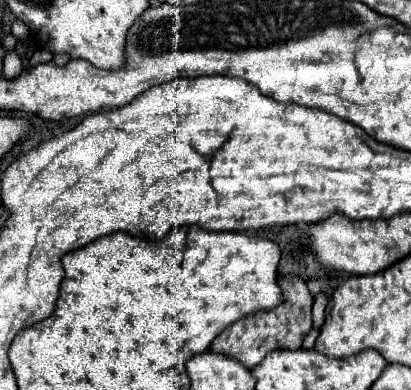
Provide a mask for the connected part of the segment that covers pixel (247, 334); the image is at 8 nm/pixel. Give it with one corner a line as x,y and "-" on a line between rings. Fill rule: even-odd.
279,278
279,288
283,292
283,302
279,306
275,306
273,310
261,310
261,312
249,314
245,318
239,318
213,340
211,350
219,352
219,354
229,354
229,356
237,358
245,368
251,370
265,358
265,354
269,354
273,350
301,348
305,336
309,334
309,330
313,326
313,322
311,322
313,296
301,278

